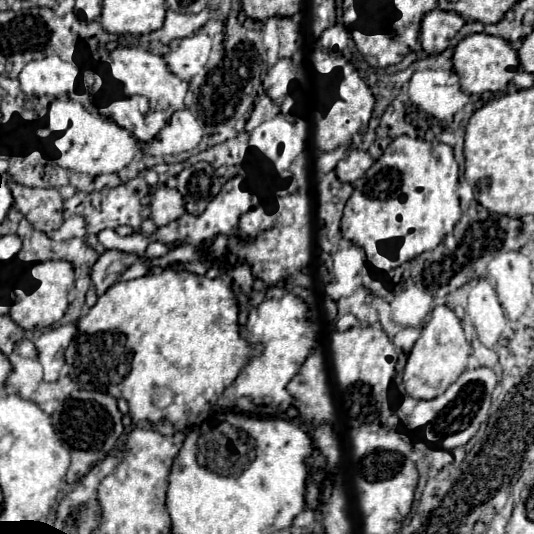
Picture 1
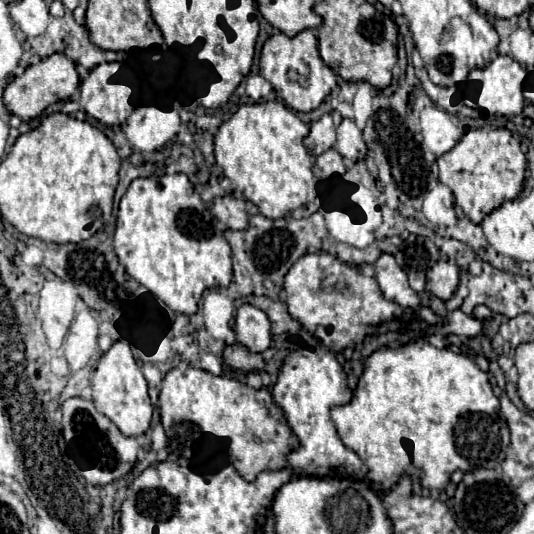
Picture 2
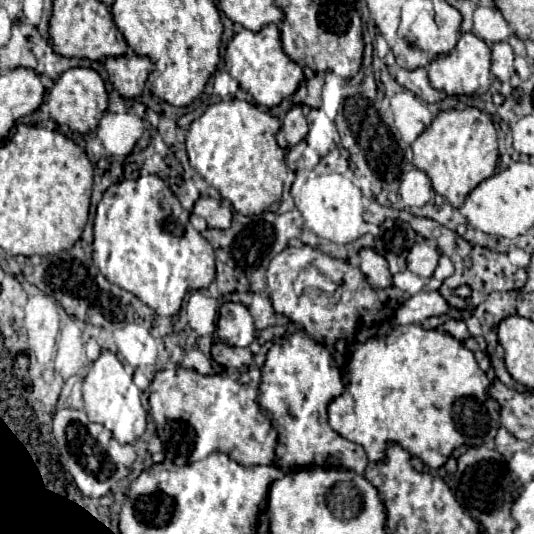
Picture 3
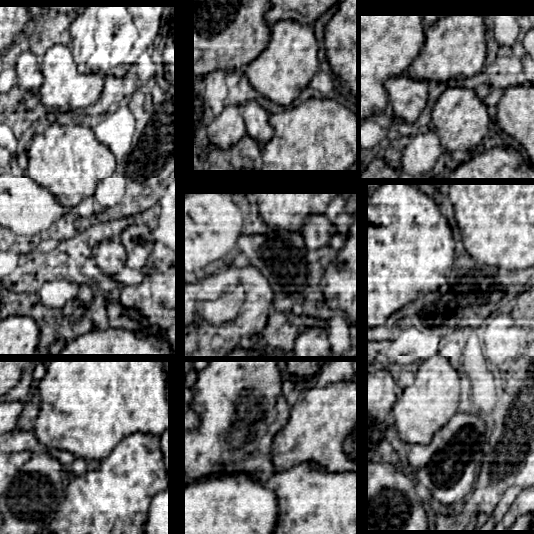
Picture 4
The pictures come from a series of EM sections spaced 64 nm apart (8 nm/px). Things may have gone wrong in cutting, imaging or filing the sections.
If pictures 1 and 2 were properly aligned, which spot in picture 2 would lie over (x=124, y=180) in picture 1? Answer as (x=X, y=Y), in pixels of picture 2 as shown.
(x=487, y=258)

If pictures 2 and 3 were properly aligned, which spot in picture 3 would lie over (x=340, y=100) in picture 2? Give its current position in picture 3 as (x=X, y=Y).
(x=308, y=89)

